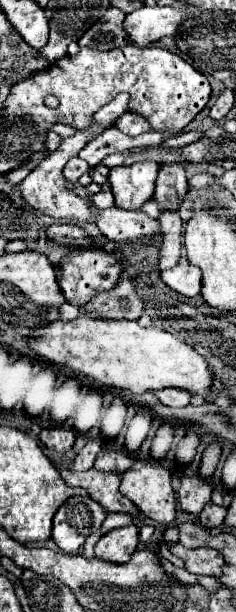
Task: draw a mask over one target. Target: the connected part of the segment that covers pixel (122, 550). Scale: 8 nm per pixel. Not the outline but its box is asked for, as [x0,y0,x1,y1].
[94,525,138,563]

